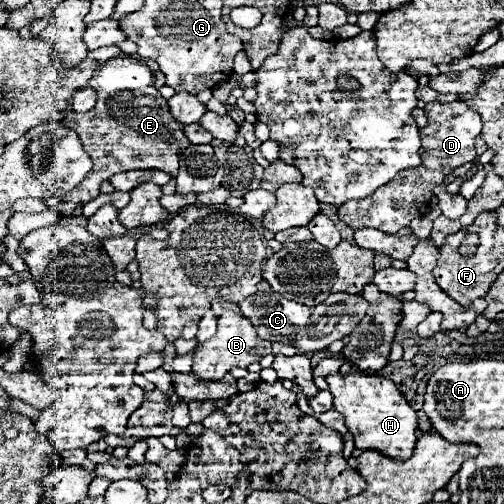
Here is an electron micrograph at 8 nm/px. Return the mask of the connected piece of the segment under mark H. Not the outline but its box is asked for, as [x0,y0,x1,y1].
[326,369,418,459]

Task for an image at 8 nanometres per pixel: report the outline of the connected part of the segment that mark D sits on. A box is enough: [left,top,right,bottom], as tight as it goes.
[338,99,482,233]

